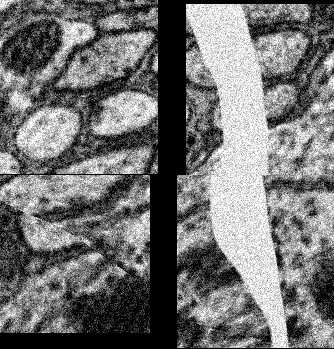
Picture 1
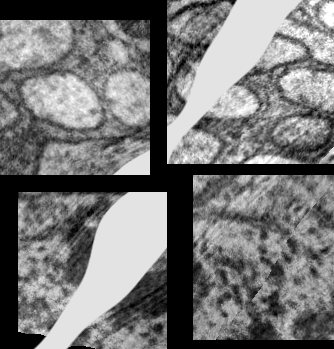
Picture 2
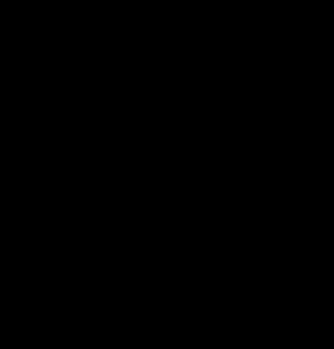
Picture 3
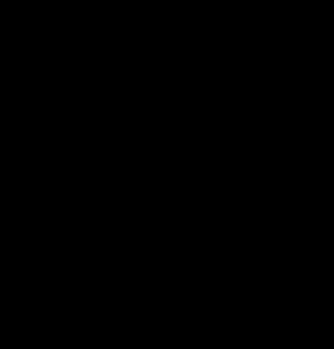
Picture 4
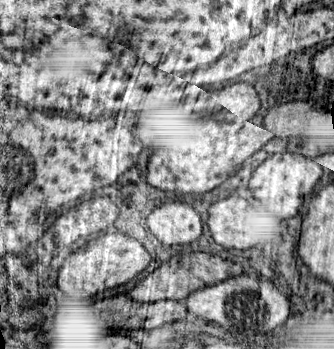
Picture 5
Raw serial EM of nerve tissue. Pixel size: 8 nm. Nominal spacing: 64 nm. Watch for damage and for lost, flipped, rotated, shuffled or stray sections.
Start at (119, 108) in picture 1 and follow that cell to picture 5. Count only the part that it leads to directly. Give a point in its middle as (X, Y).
(176, 224)

